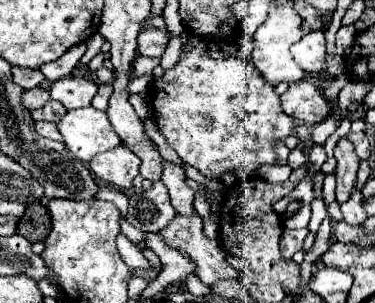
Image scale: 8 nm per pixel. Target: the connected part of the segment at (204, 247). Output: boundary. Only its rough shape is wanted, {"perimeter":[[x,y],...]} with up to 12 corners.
{"perimeter":[[176,215],[160,231],[184,251],[198,277],[212,287],[242,281],[218,241],[202,233],[202,219]]}

